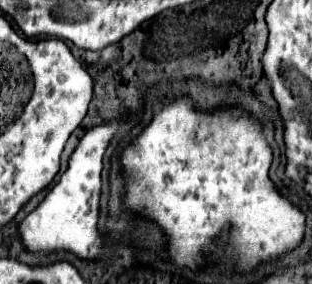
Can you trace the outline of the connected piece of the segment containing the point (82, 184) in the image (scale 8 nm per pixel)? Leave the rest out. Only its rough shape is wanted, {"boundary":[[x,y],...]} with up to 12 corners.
{"boundary":[[117,121],[79,141],[19,227],[29,251],[101,253],[101,157]]}

